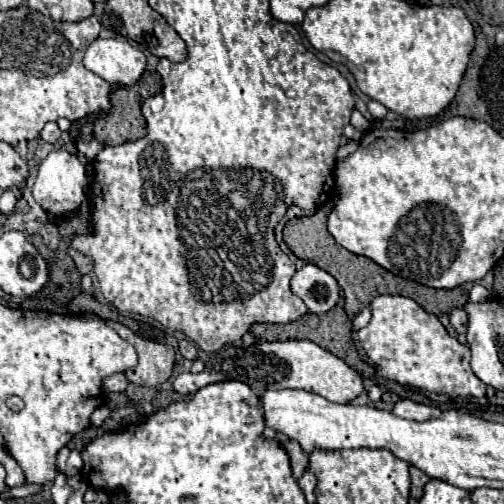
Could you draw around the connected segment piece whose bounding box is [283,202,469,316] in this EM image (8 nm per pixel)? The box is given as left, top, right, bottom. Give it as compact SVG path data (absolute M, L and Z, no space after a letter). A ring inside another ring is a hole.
M327 202L321 208L317 208L317 212L313 216L303 216L303 218L293 218L285 224L283 228L283 240L285 244L291 248L291 252L305 260L311 262L319 268L323 268L325 272L329 272L339 286L343 288L345 299L344 309L349 316L355 316L357 312L361 312L361 308L367 308L371 304L371 300L375 296L381 294L399 294L399 296L409 296L413 298L417 304L421 304L421 308L425 308L427 312L441 316L441 314L449 314L455 308L461 308L467 300L469 294L463 288L453 288L453 290L437 290L437 288L429 288L423 284L417 284L413 280L405 280L401 276L391 274L389 270L381 268L379 264L375 264L373 260L365 258L365 256L357 256L351 254L349 250L345 250L343 246L339 246L333 236L327 232L327 214L331 212L333 204Z

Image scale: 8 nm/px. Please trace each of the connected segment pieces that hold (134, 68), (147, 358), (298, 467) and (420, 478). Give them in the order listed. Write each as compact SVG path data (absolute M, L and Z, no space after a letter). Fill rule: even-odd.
M97 38L89 44L83 64L109 84L131 86L145 70L145 54L125 40Z
M107 322L121 338L131 342L139 352L139 364L125 372L127 380L139 386L159 386L169 380L175 366L175 350L167 344L137 338L129 328L119 322Z
M281 438L281 444L285 446L289 458L291 458L291 468L293 468L293 478L301 478L301 474L305 472L307 464L309 464L309 456L301 450L301 446L295 440L289 438Z
M415 466L411 468L411 492L409 492L409 498L411 500L419 500L421 498L421 492L423 492L423 486L425 486L427 480L429 480L427 474L423 474Z

